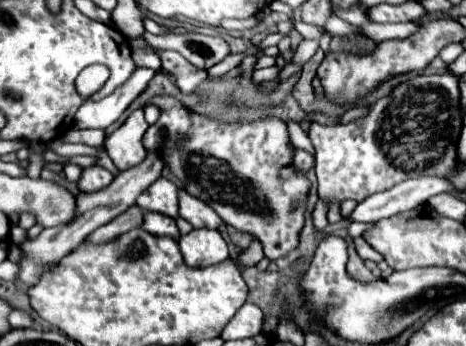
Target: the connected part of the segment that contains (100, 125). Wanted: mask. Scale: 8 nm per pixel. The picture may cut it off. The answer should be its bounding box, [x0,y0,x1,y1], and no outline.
[75,67,155,129]

